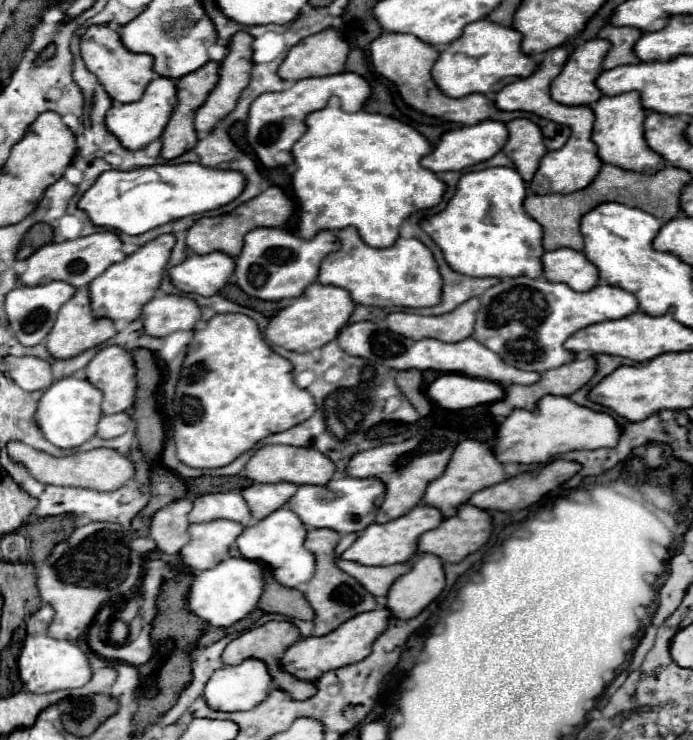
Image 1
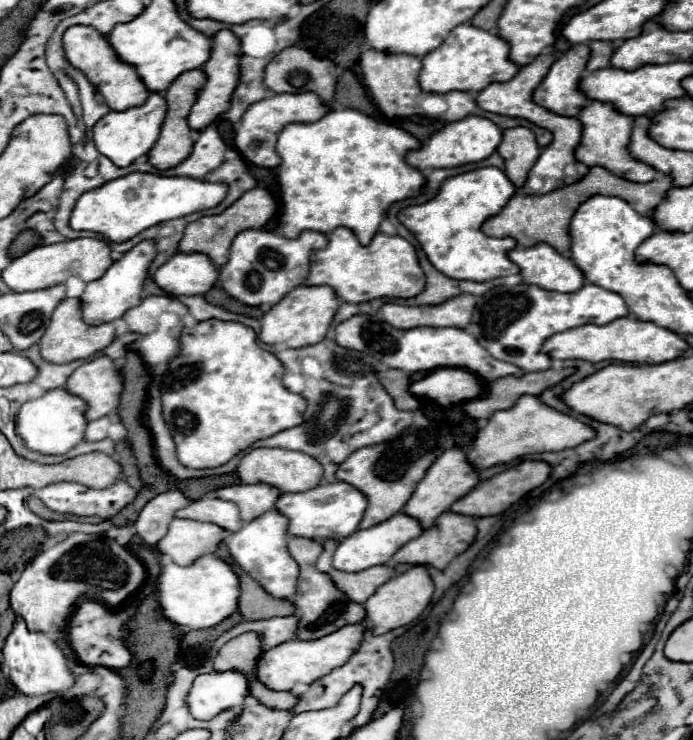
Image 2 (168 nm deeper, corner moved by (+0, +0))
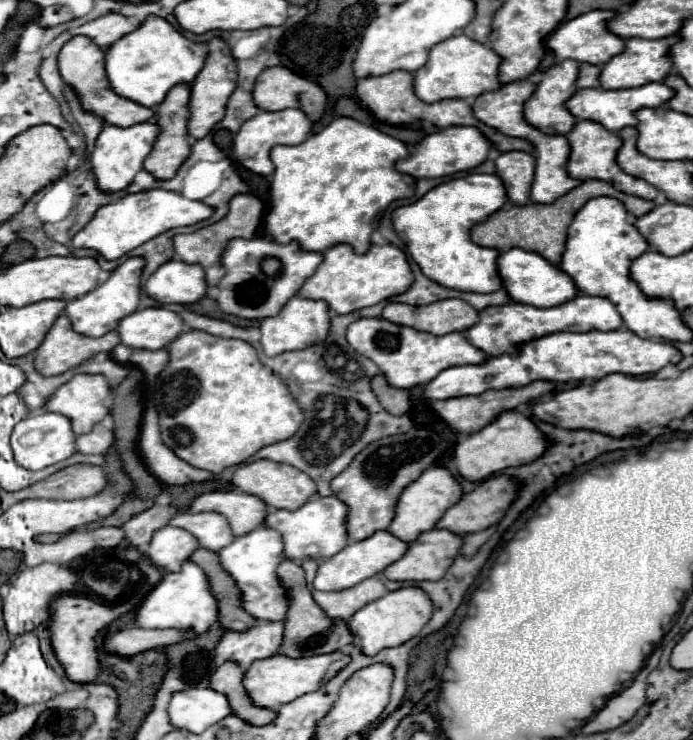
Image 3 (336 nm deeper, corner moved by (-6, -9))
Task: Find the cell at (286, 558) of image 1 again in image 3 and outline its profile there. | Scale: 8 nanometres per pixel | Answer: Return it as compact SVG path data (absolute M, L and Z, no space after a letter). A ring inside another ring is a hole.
M258 527L244 537L236 537L228 547L218 551L222 567L234 577L242 591L244 609L258 621L280 621L286 617L286 607L290 607L290 591L278 579L276 567L282 563L282 535L272 527Z

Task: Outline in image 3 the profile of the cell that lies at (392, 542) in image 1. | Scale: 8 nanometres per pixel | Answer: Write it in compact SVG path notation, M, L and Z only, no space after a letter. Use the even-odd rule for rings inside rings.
M378 531L378 533L374 533L372 537L368 537L364 541L350 543L338 555L326 559L318 567L318 575L314 579L314 589L342 591L342 589L354 587L360 581L382 573L390 563L394 563L394 559L402 559L402 551L406 551L406 543L402 543L402 539L394 539L394 535L390 535L390 531Z

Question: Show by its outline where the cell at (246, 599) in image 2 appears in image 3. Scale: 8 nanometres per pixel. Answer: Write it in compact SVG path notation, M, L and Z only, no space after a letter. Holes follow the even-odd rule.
M198 549L198 551L194 551L190 561L198 563L210 579L212 593L218 599L220 625L224 629L232 629L232 631L252 629L258 621L250 619L250 615L246 615L246 611L242 611L242 595L238 595L238 587L234 587L234 579L230 579L230 575L226 575L226 571L222 571L222 565L218 563L218 553Z

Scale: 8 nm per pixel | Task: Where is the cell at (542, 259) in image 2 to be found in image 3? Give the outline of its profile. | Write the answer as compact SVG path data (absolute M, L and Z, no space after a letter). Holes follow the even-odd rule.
M510 249L506 253L500 253L498 271L502 275L504 287L508 289L508 295L516 303L526 303L534 307L556 307L558 303L566 303L566 299L574 299L574 295L578 295L572 277L534 251Z

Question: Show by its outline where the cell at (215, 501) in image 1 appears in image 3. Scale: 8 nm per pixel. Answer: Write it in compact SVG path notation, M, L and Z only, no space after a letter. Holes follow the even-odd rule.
M180 513L176 515L170 525L182 527L190 531L198 541L200 547L210 551L220 551L234 539L234 533L230 531L230 523L226 523L226 517L222 513Z

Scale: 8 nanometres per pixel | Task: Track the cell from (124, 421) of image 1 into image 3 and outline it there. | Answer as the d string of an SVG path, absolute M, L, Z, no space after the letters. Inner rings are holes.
M98 423L90 433L80 435L76 439L76 451L80 453L106 453L114 443L114 433L108 431L102 423Z

